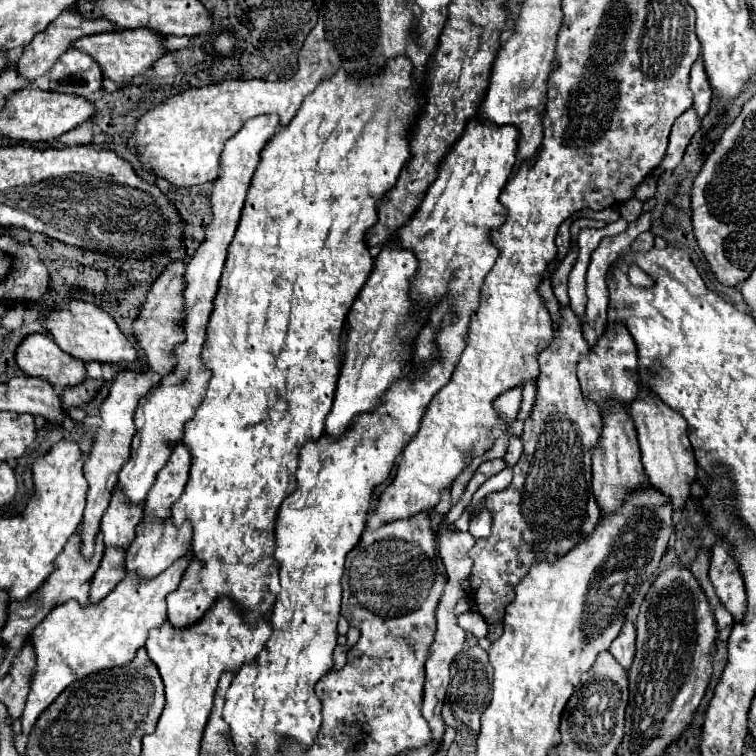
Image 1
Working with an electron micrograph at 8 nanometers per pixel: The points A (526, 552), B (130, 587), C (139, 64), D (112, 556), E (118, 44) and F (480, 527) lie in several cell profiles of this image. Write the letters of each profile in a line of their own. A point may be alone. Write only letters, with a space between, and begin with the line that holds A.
A
B
C E
D
F

